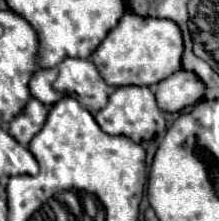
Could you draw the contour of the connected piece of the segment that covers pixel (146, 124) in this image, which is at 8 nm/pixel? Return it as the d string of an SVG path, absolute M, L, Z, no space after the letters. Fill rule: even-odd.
M120 86L108 98L108 106L96 114L98 126L112 136L128 136L134 142L148 140L156 134L157 126L166 126L164 113L156 106L154 94L148 86Z

